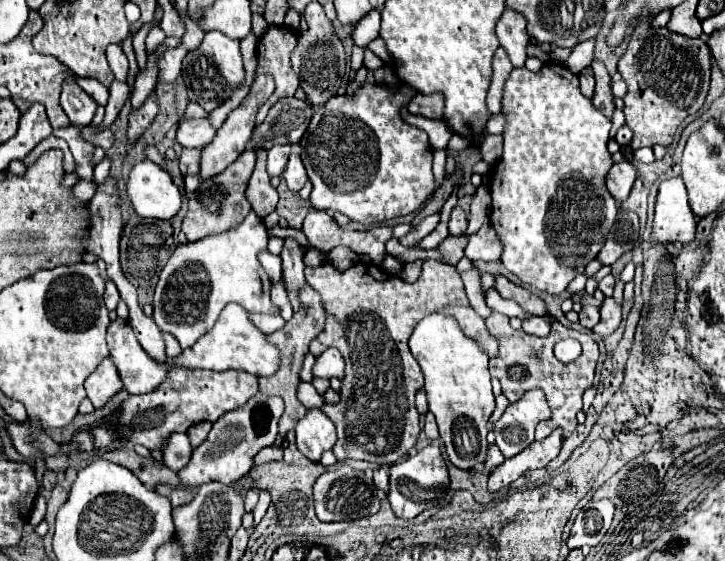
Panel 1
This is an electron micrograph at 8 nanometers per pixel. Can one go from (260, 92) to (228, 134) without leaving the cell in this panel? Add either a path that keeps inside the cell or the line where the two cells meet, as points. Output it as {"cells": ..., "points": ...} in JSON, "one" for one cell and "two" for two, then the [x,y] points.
{"cells":"one","points":[[246,113]]}

